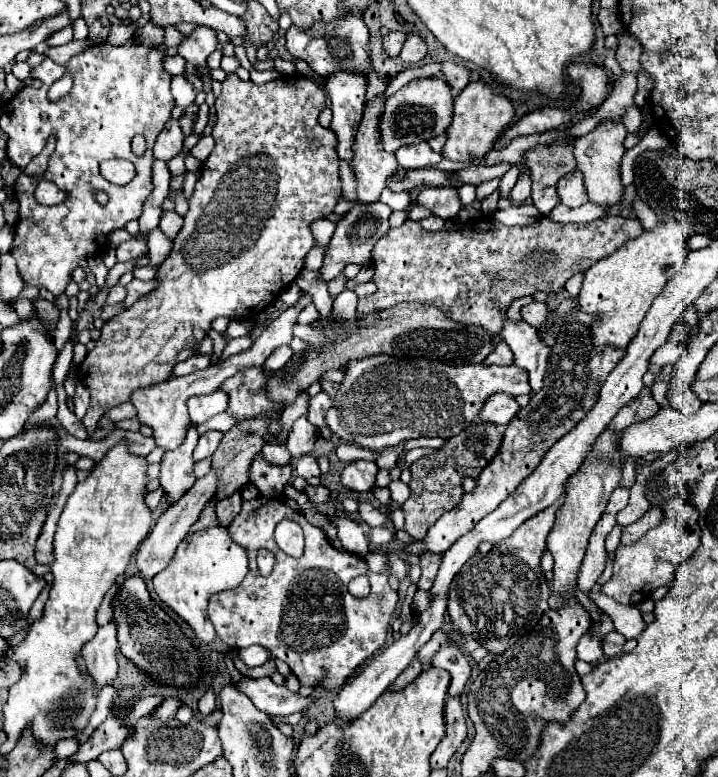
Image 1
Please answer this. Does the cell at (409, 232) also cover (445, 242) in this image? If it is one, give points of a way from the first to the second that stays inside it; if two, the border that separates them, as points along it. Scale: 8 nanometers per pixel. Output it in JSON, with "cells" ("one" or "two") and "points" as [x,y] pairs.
{"cells":"one","points":[[425,241]]}

